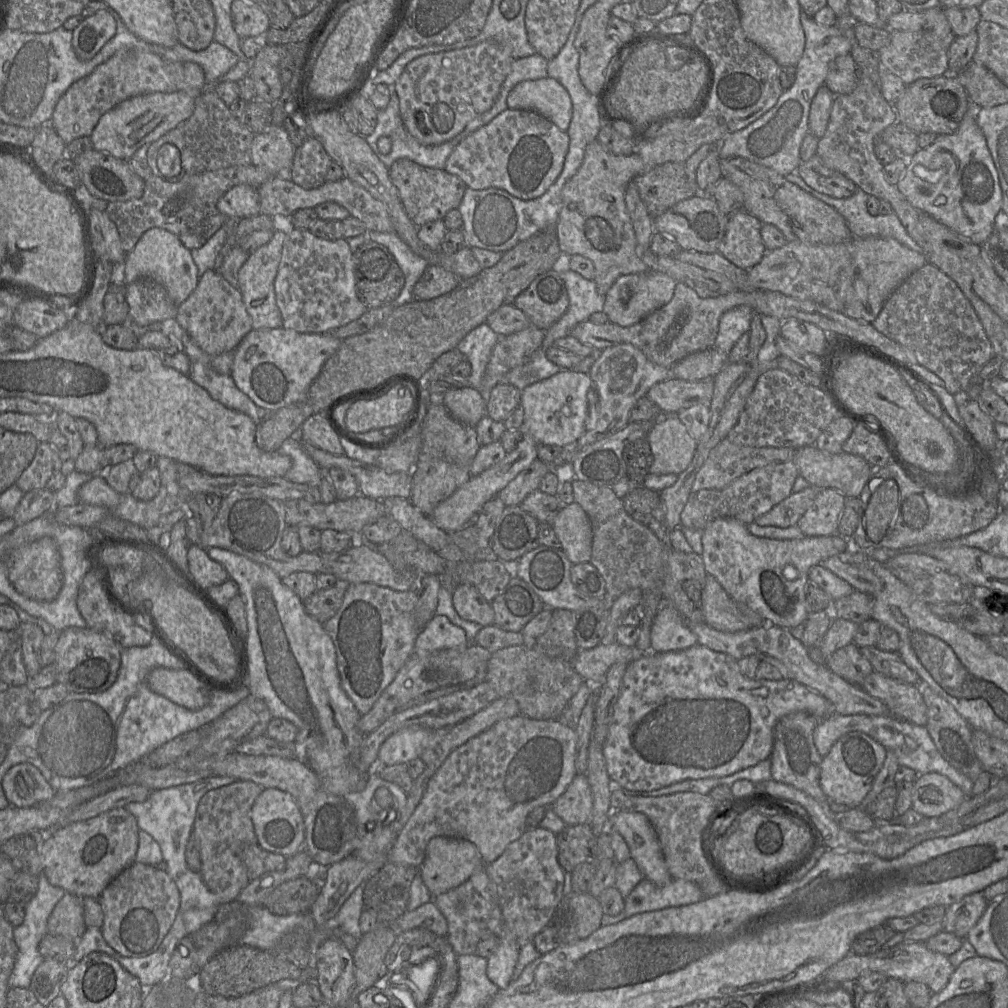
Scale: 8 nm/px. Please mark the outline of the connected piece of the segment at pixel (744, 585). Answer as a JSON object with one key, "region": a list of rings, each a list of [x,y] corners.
{"region":[[[718,518],[703,529],[701,557],[707,574],[713,576],[736,603],[744,604],[762,616],[765,624],[791,629],[804,623],[809,616],[806,601],[809,570],[825,559],[840,556],[852,548],[850,540],[837,533],[792,540],[769,539],[750,534],[746,526],[733,518]]]}

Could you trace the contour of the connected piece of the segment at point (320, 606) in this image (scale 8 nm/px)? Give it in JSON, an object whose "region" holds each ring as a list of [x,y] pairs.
{"region":[[[337,580],[332,588],[316,590],[302,601],[307,614],[321,624],[332,618],[342,605],[346,585],[350,584]]]}

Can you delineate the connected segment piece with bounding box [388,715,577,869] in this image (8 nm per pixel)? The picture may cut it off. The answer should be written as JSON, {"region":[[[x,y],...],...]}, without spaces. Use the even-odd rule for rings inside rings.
{"region":[[[524,715],[503,719],[454,749],[437,772],[399,833],[388,862],[419,868],[428,842],[434,837],[465,839],[475,845],[485,865],[494,862],[507,846],[526,831],[528,814],[539,806],[550,807],[577,775],[577,733],[562,720],[536,720]]]}

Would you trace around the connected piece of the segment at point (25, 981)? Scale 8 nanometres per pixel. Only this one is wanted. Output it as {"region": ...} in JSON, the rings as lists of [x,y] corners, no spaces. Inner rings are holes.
{"region":[[[43,872],[38,876],[38,881],[38,889],[35,896],[24,906],[24,921],[19,926],[13,928],[13,937],[18,947],[18,953],[8,979],[9,988],[29,988],[35,970],[44,960],[39,952],[39,943],[48,933],[48,918],[55,905],[66,893],[64,889],[51,885]]]}

